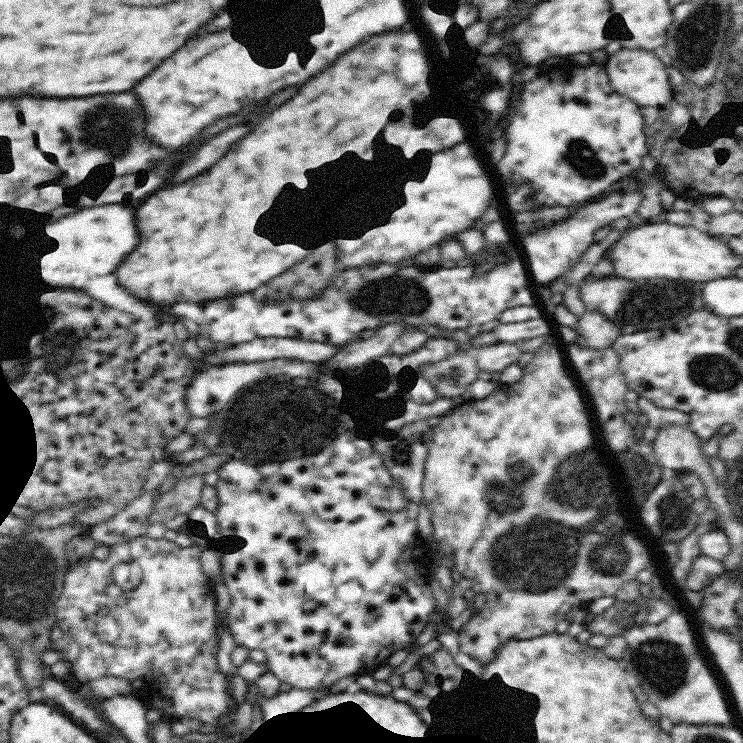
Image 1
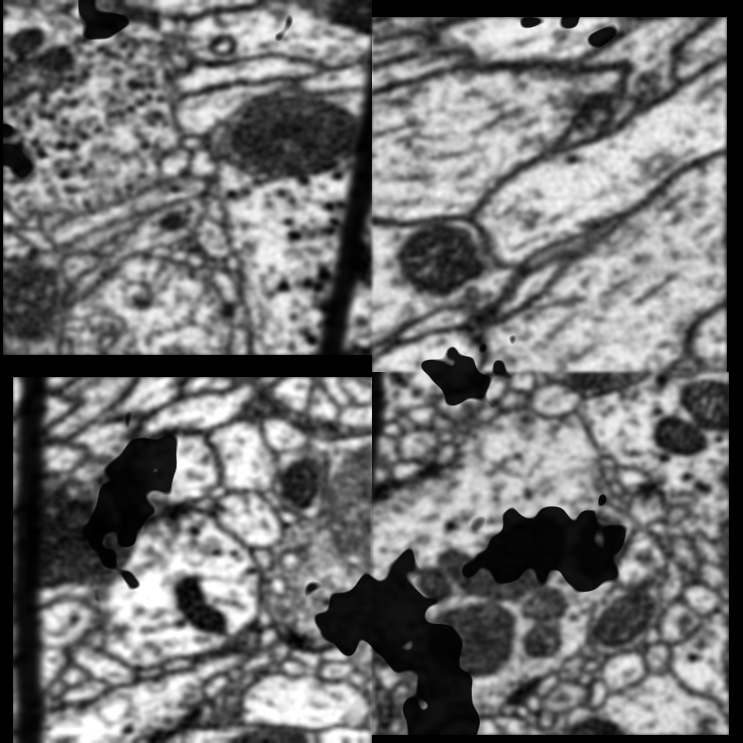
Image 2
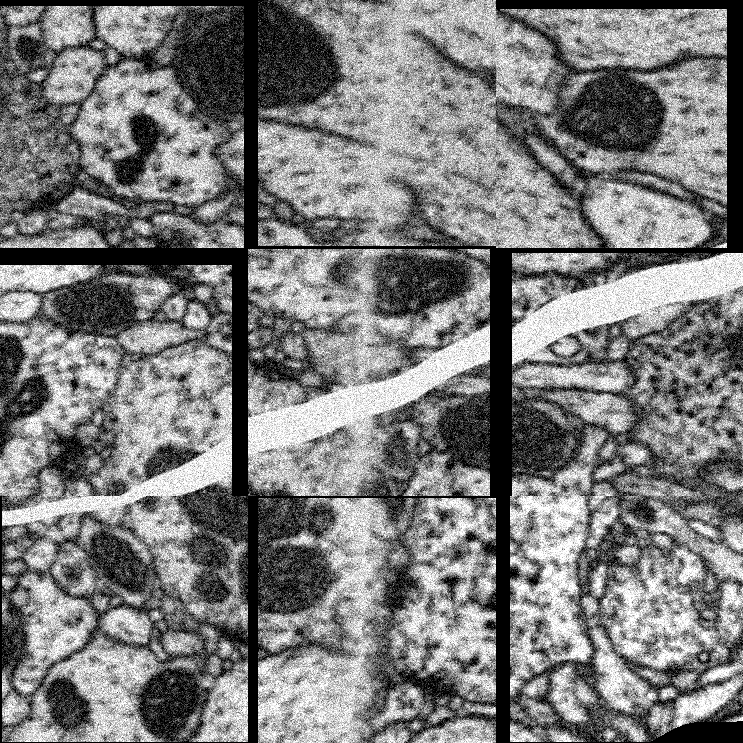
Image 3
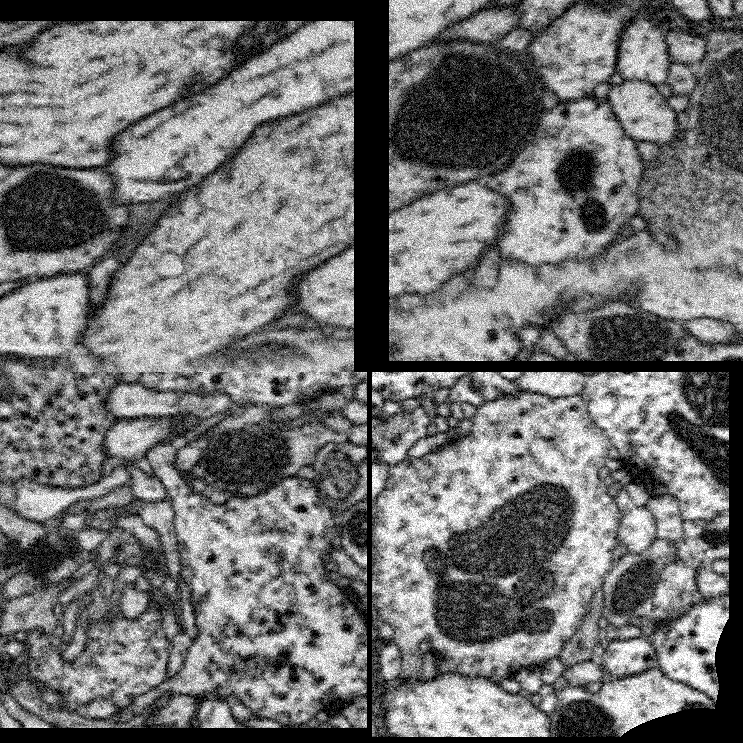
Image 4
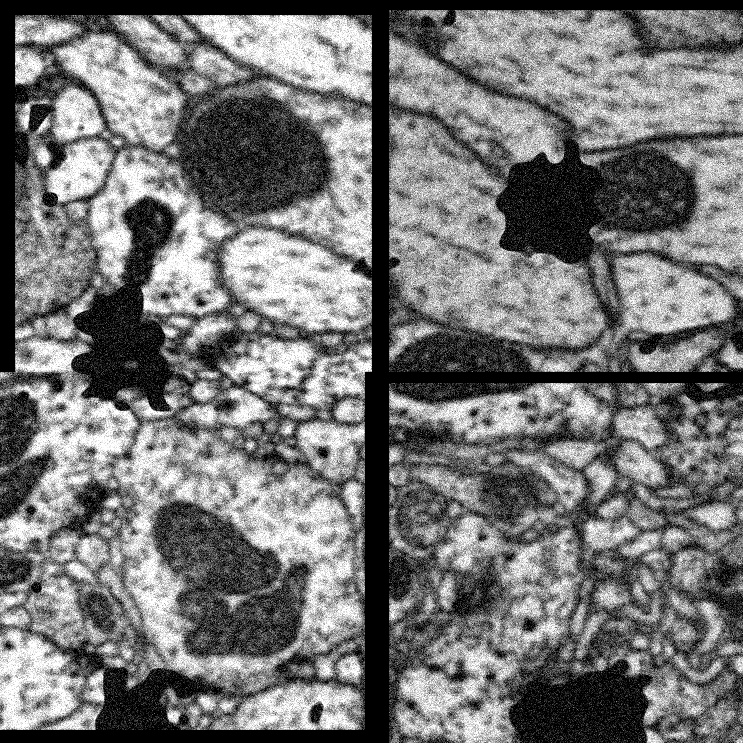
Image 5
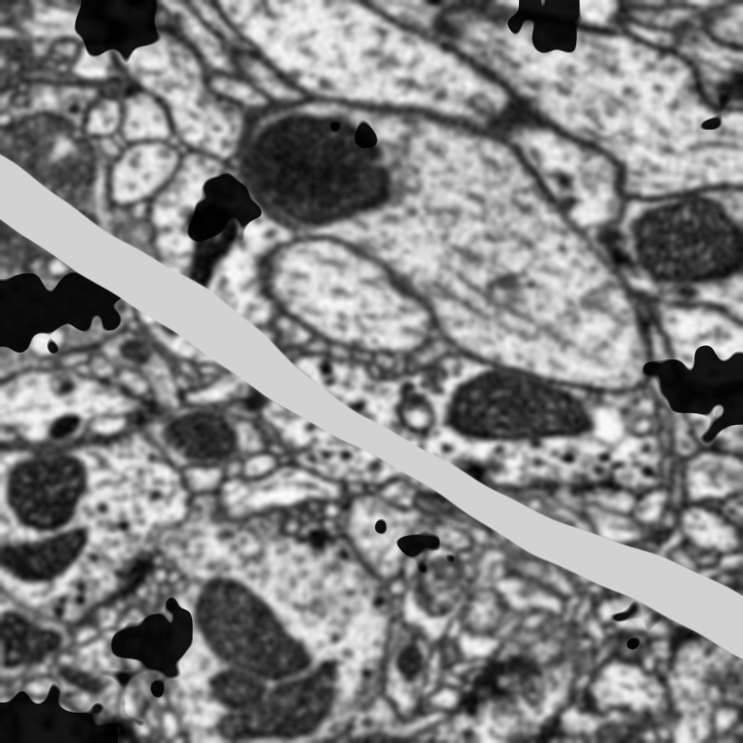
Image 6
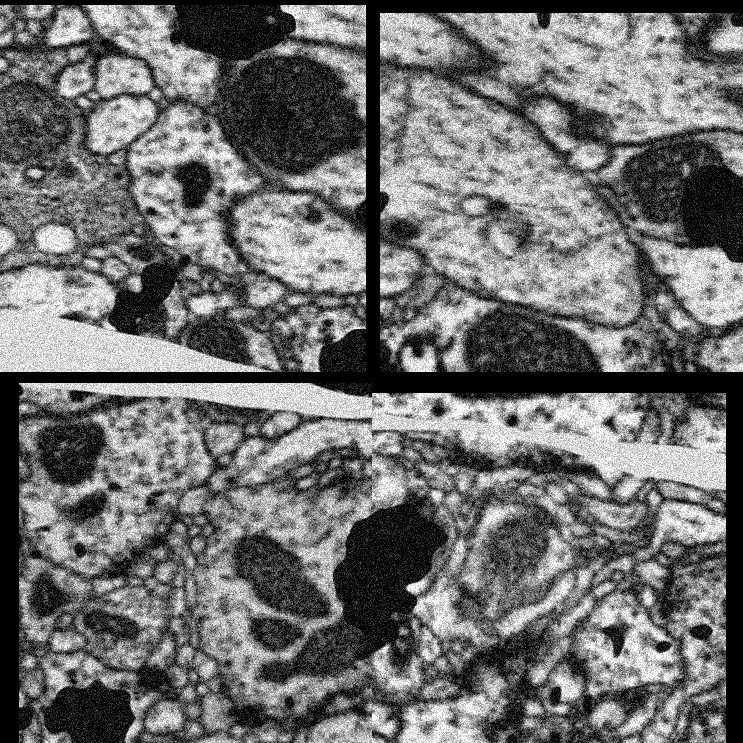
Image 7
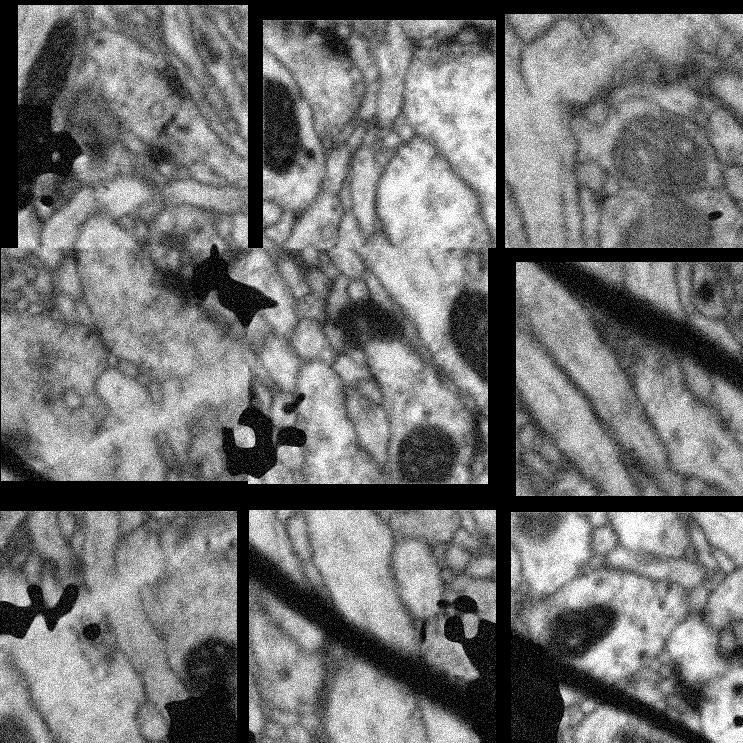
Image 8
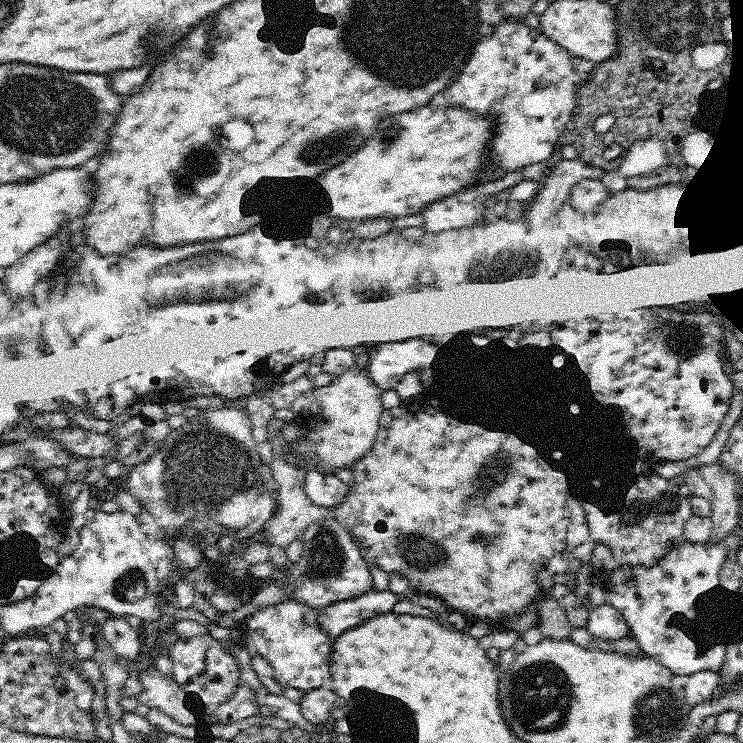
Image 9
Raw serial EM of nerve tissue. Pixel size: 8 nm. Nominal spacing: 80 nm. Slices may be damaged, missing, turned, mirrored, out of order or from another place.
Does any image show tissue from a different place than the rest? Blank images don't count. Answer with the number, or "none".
8

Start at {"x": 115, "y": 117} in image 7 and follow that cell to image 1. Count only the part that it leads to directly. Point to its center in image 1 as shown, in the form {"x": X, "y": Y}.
{"x": 635, "y": 74}

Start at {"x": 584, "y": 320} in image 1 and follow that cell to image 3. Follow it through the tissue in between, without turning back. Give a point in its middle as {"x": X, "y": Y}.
{"x": 147, "y": 338}

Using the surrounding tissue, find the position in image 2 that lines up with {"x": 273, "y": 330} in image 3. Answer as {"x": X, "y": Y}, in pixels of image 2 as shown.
{"x": 429, "y": 432}

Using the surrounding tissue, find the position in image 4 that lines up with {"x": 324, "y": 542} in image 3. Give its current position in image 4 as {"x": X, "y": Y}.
{"x": 431, "y": 579}

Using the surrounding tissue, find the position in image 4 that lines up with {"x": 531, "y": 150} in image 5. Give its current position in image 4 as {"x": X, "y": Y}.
{"x": 166, "y": 162}

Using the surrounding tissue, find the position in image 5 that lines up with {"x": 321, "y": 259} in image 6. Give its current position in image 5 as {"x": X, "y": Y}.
{"x": 254, "y": 251}

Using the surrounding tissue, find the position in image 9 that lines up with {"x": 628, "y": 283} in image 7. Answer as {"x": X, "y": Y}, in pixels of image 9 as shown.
{"x": 87, "y": 217}

